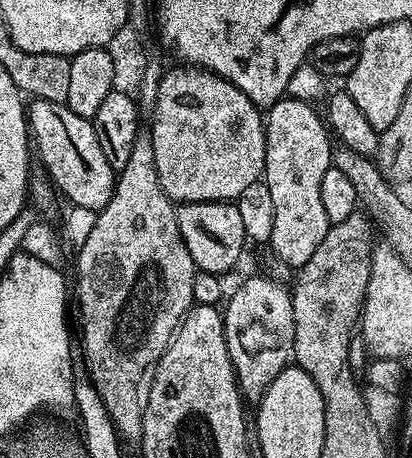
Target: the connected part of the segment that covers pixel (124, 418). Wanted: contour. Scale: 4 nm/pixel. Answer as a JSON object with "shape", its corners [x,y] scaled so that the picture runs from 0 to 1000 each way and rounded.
{"shape":[[[340,269],[330,284],[330,299],[316,319],[316,347],[306,352],[306,362],[286,369],[286,382],[279,386],[274,406],[274,430],[267,441],[243,461],[233,463],[233,483],[228,498],[211,513],[209,528],[189,539],[184,550],[184,633],[180,624],[180,646],[194,653],[194,747],[204,755],[204,777],[199,790],[214,801],[214,828],[223,832],[226,843],[238,852],[238,860],[248,860],[248,878],[257,878],[257,895],[267,904],[267,913],[282,924],[284,945],[294,954],[320,956],[337,954],[345,939],[345,921],[350,919],[350,873],[340,847],[340,828],[376,797],[388,775],[408,760],[410,747],[427,731],[427,718],[444,703],[449,686],[459,672],[468,670],[466,633],[471,629],[471,607],[481,592],[473,572],[461,563],[461,546],[451,546],[451,528],[442,520],[442,511],[432,502],[432,476],[427,474],[427,445],[393,415],[388,391],[383,389],[383,371],[374,362],[374,310],[369,308],[369,284],[357,269]]]}

